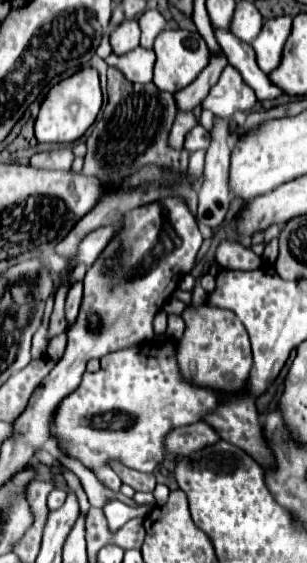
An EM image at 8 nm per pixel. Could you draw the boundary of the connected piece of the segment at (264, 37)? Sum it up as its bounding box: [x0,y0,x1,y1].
[253,16,291,74]

